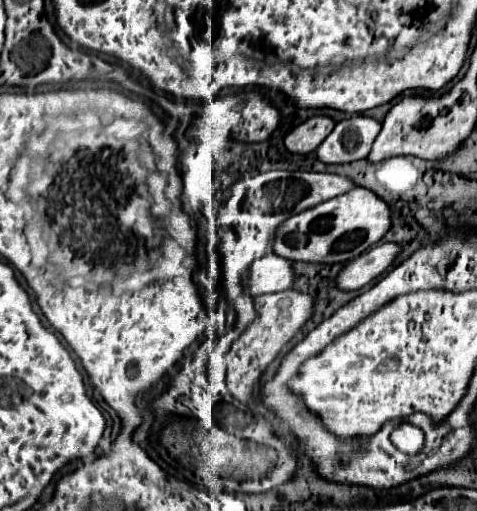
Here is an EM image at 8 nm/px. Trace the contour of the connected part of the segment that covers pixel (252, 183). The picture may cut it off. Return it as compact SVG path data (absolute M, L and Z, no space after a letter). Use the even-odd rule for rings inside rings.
M267 171L249 179L241 179L241 189L237 189L235 183L225 189L225 207L229 207L229 217L215 215L215 227L219 233L219 269L229 269L229 303L237 315L231 333L241 335L241 331L245 331L245 327L255 317L255 309L251 307L253 299L241 289L241 275L255 259L265 257L269 253L269 245L277 225L281 225L291 215L297 215L303 209L315 207L337 195L343 195L353 187L355 185L351 183L351 179L331 173Z

